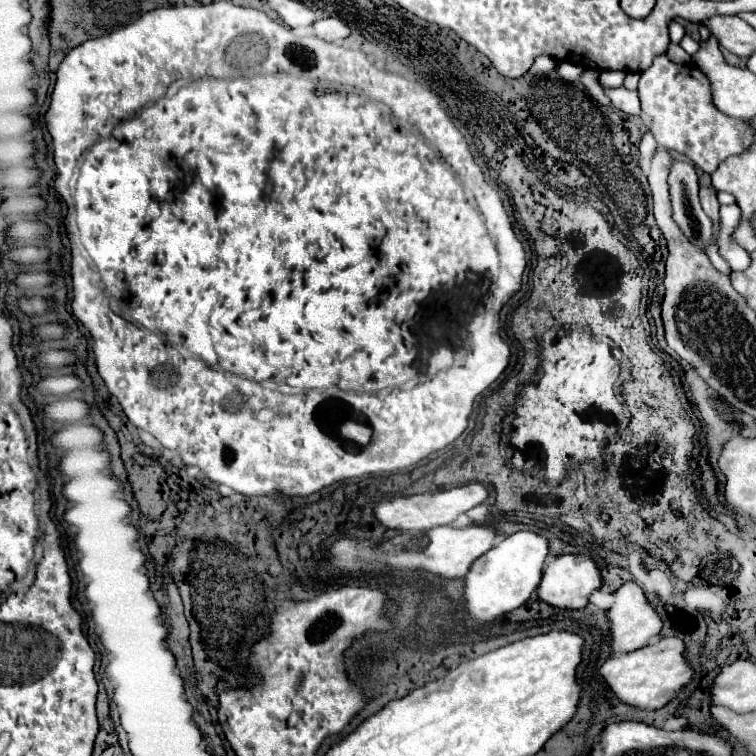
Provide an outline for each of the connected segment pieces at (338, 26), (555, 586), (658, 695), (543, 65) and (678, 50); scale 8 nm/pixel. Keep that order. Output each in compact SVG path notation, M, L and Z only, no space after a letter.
M322 18L314 24L314 30L320 38L324 38L328 42L336 42L336 44L340 44L342 40L346 40L352 34L350 26L346 22L342 22L340 18Z
M564 554L564 556L556 556L548 562L548 566L544 568L544 578L536 590L538 598L548 602L550 606L556 608L586 608L588 606L588 598L602 588L602 574L598 564L586 556L586 554Z
M662 638L636 652L612 658L600 668L600 674L618 700L650 710L666 706L686 684L694 680L694 670L686 658L686 644L680 638Z
M538 56L530 68L530 74L550 74L554 68L556 66L554 66L552 56Z
M670 44L666 54L676 64L688 64L692 60L691 56L679 44Z

